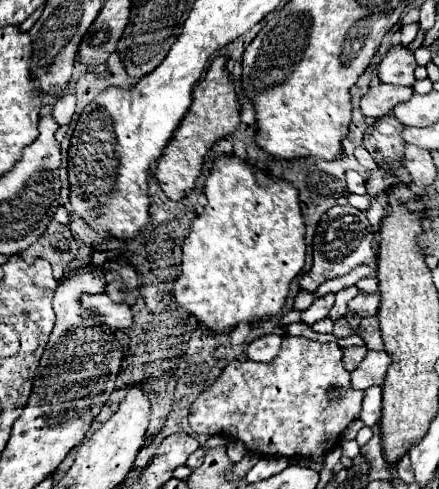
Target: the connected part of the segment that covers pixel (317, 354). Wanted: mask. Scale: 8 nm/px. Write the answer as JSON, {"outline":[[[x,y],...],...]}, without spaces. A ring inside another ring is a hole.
{"outline":[[[283,336],[281,352],[277,358],[269,364],[259,364],[253,360],[233,360],[229,362],[221,376],[215,380],[213,386],[209,386],[205,392],[199,394],[199,398],[191,404],[189,424],[195,434],[205,436],[227,436],[241,440],[245,448],[251,454],[259,456],[325,456],[331,452],[341,438],[341,432],[347,428],[347,424],[355,418],[359,418],[361,412],[361,400],[363,392],[357,392],[349,384],[349,372],[341,364],[341,348],[337,344],[321,344],[311,342],[305,336]],[[341,386],[345,396],[337,404],[327,402],[327,388]]]}

